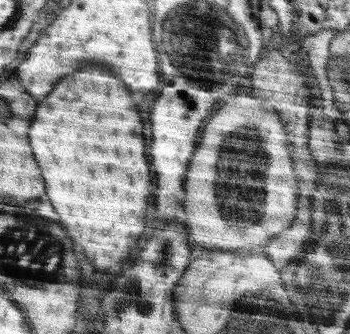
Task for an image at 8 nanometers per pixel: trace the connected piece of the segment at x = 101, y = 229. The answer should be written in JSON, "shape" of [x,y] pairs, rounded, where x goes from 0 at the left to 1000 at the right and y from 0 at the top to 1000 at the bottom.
{"shape":[[[269,192],[229,210],[223,222],[189,228],[189,240],[177,240],[171,257],[160,263],[160,275],[149,275],[114,311],[109,359],[97,365],[97,383],[91,383],[86,407],[91,407],[97,455],[103,455],[103,467],[120,491],[120,509],[126,509],[126,527],[131,527],[131,545],[137,545],[137,581],[154,599],[160,629],[177,647],[171,659],[194,683],[194,695],[211,707],[211,719],[246,743],[246,754],[251,754],[257,778],[269,784],[269,796],[286,802],[286,808],[309,808],[320,796],[337,796],[360,772],[371,772],[371,754],[377,754],[371,737],[389,731],[389,719],[406,707],[406,695],[417,683],[417,629],[423,629],[429,593],[434,593],[434,515],[429,515],[429,491],[423,491],[417,461],[411,461],[411,389],[406,389],[400,347],[394,347],[394,323],[377,311],[377,293],[371,293],[371,275],[366,275],[360,251],[349,240],[337,240],[331,228],[320,228],[303,204],[274,204]]]}

